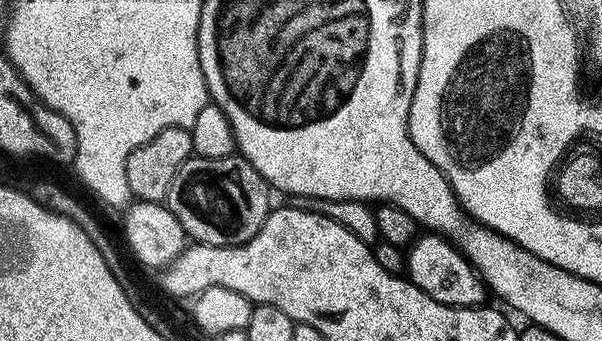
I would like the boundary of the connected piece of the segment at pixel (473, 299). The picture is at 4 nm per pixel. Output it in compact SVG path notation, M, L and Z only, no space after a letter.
M421 232L416 240L407 246L406 276L422 291L426 291L426 295L430 295L430 299L443 305L475 309L485 304L484 278L477 273L460 250L455 248L448 238L441 237L439 233Z

